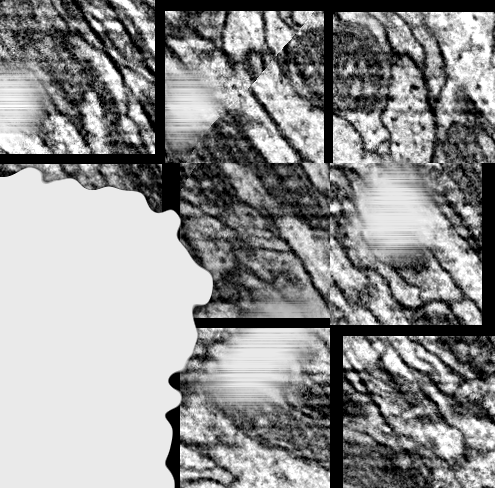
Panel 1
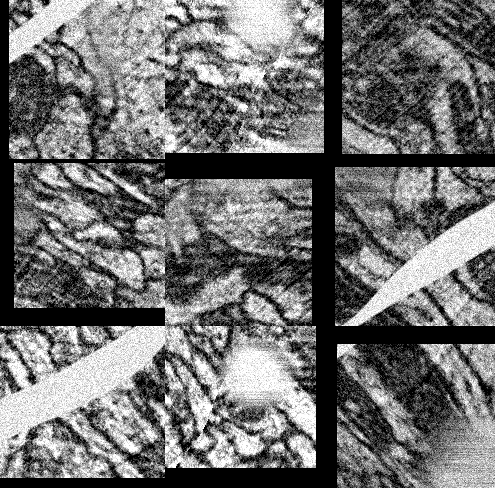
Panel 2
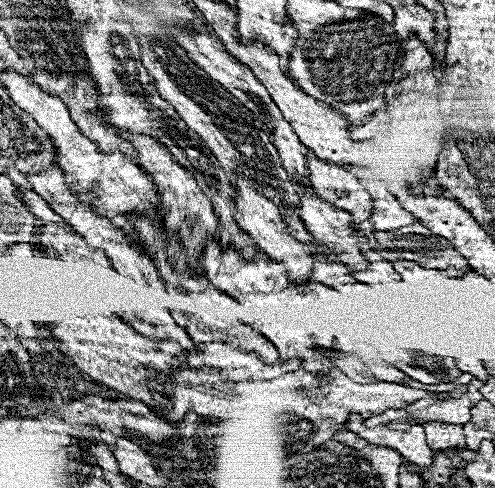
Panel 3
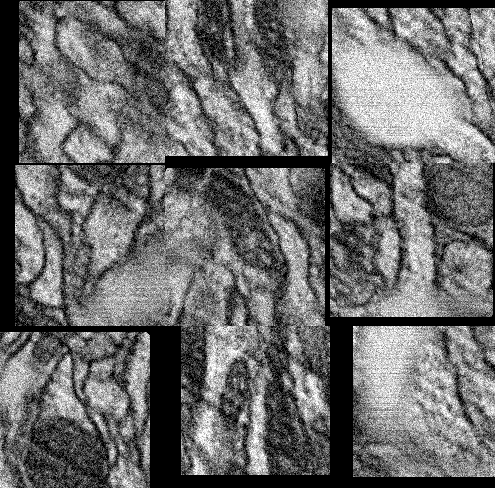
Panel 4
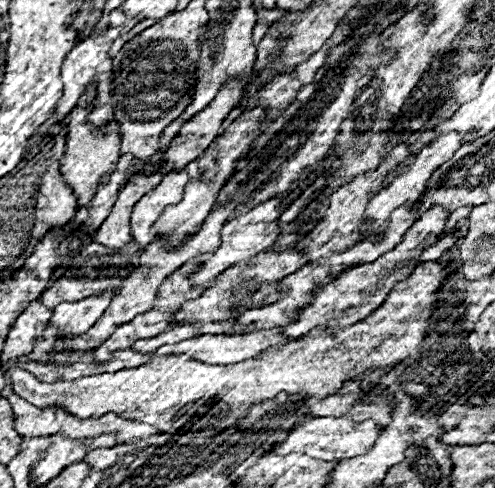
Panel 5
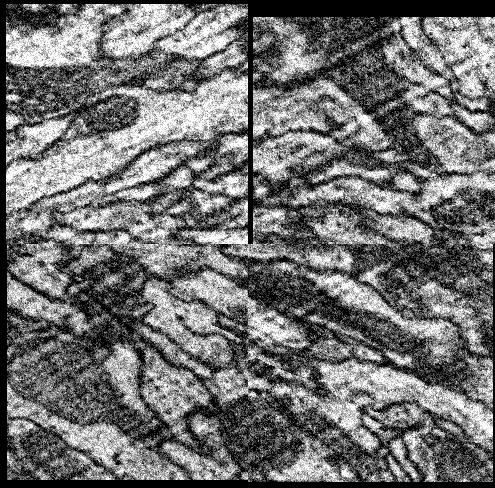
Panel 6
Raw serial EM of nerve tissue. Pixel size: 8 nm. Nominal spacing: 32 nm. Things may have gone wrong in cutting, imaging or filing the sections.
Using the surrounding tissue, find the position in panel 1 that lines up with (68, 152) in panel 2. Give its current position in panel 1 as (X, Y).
(414, 129)

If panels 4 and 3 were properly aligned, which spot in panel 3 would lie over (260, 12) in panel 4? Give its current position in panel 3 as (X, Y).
(222, 127)

